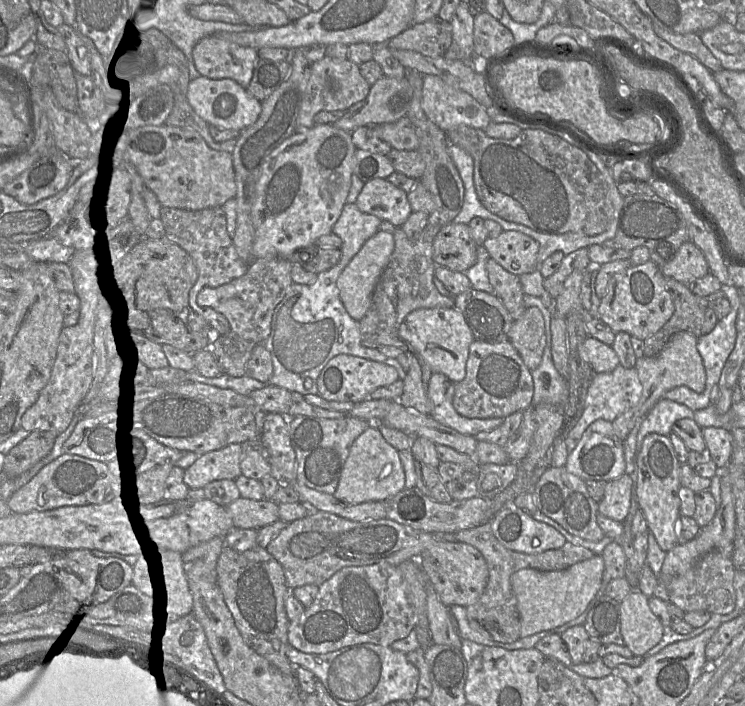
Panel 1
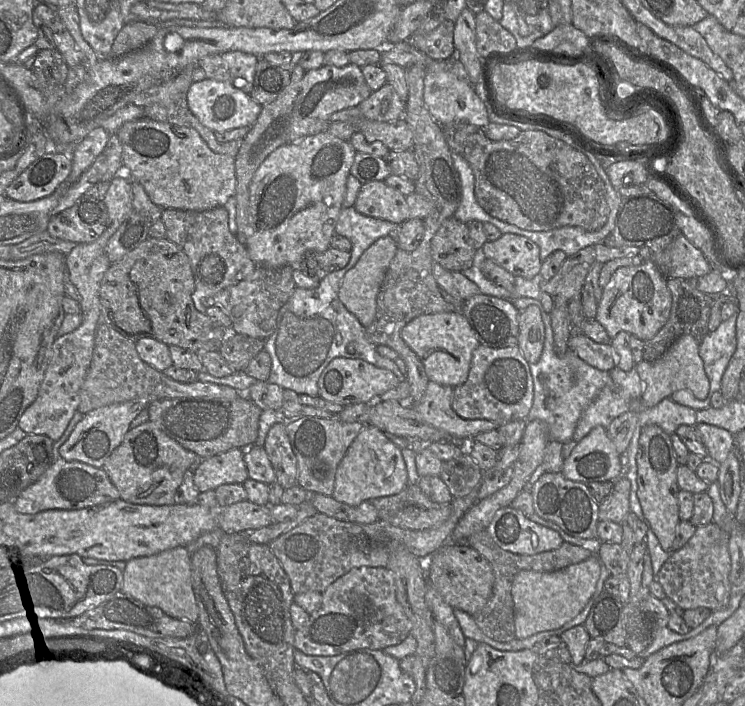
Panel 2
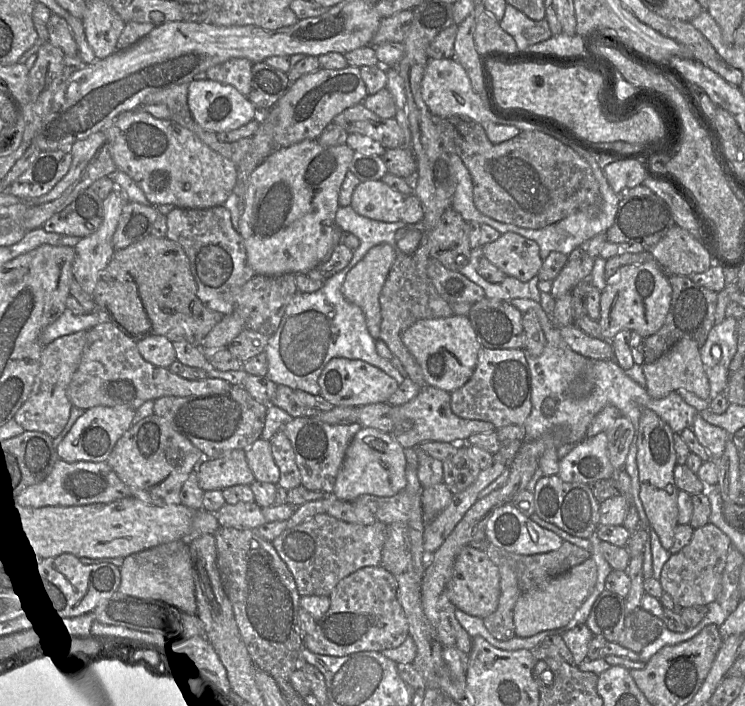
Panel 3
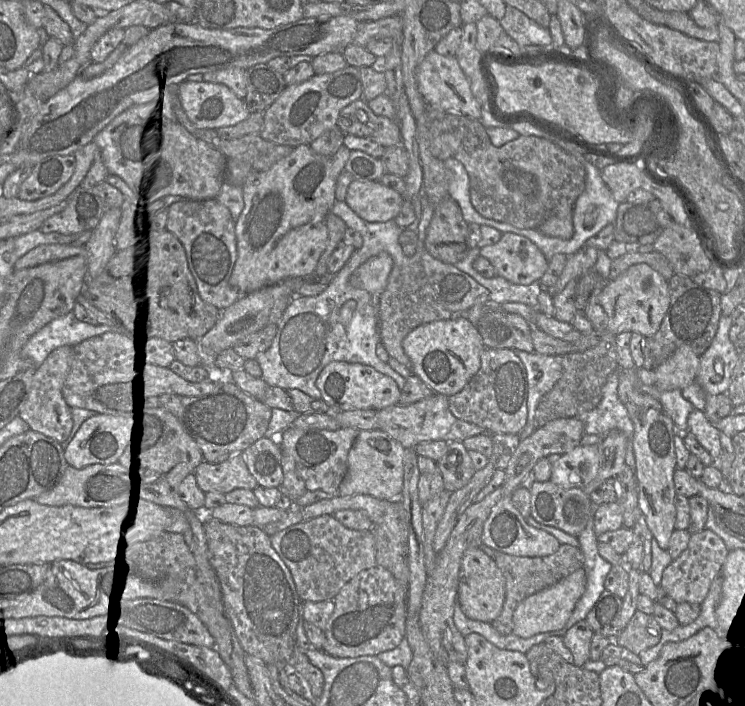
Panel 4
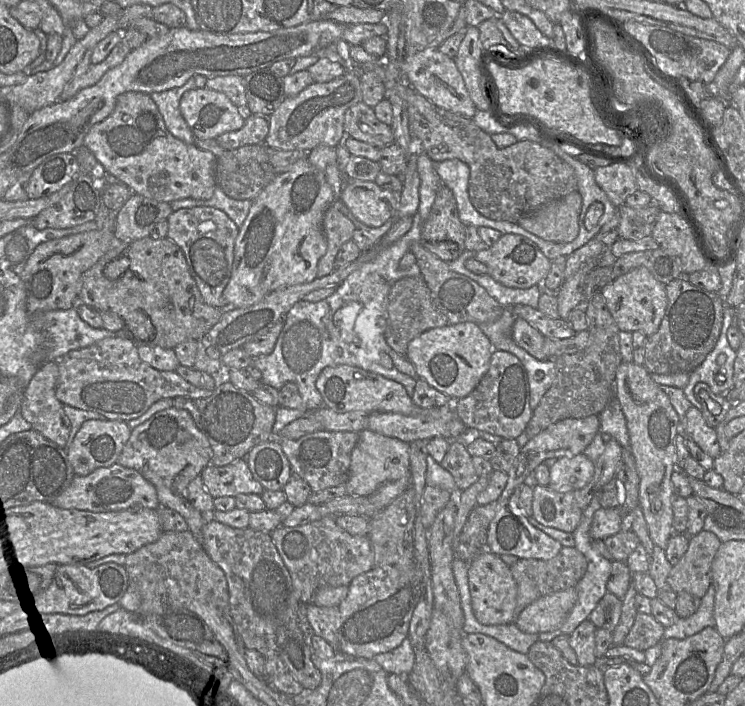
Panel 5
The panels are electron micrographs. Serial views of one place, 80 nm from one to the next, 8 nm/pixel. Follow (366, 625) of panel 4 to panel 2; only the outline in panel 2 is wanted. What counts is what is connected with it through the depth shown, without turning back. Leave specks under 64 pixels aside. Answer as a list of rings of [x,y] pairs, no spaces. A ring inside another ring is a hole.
[[[387,567],[353,568],[339,577],[322,593],[321,607],[309,614],[307,622],[295,630],[294,646],[307,655],[334,656],[359,649],[383,650],[400,644],[410,634],[411,622],[396,598],[393,573]]]

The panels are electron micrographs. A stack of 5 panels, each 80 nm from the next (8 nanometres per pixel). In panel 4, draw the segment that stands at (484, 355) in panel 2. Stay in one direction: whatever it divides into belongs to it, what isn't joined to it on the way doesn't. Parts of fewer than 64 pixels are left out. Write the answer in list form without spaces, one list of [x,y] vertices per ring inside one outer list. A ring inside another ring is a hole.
[[[484,348],[481,366],[458,393],[448,397],[452,414],[482,427],[489,434],[519,434],[527,420],[528,379],[526,368],[513,349]]]

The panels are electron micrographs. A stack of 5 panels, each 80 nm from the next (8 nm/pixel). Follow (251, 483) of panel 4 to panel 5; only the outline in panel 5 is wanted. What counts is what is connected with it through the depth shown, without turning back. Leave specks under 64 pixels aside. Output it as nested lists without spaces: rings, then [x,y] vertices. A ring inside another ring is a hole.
[[[246,459],[225,466],[209,464],[200,473],[206,491],[213,497],[235,497],[239,494],[263,493],[263,486],[253,478]]]

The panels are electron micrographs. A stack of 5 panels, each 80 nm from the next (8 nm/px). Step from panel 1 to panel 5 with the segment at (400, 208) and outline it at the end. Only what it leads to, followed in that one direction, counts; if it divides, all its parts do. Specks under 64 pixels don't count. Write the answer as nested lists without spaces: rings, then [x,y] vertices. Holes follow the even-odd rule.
[[[348,180],[340,199],[358,221],[372,228],[380,227],[392,219],[398,208],[398,194],[380,188],[372,181]]]

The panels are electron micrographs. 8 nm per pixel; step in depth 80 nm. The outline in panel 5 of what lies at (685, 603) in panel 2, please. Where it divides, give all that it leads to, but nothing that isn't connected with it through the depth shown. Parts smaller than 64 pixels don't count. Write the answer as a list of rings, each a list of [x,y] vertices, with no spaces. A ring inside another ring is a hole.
[[[705,530],[690,537],[687,551],[667,577],[675,593],[687,592],[700,599],[706,594],[712,584],[711,565],[721,543],[715,534]]]

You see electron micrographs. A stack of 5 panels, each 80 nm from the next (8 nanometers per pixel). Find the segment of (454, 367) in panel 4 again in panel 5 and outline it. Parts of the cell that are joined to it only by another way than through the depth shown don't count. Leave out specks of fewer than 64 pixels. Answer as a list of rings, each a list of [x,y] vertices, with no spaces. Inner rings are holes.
[[[472,322],[448,324],[429,329],[407,346],[407,359],[414,365],[417,377],[451,399],[469,395],[486,374],[494,348],[479,325]]]

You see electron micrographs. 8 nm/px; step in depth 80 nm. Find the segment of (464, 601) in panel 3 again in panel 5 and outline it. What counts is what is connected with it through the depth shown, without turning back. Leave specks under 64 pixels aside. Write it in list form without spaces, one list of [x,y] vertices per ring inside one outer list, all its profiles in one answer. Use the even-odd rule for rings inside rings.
[[[486,549],[478,553],[468,565],[468,582],[472,610],[480,624],[495,626],[514,623],[514,610],[517,605],[517,584],[510,567],[500,556]]]

